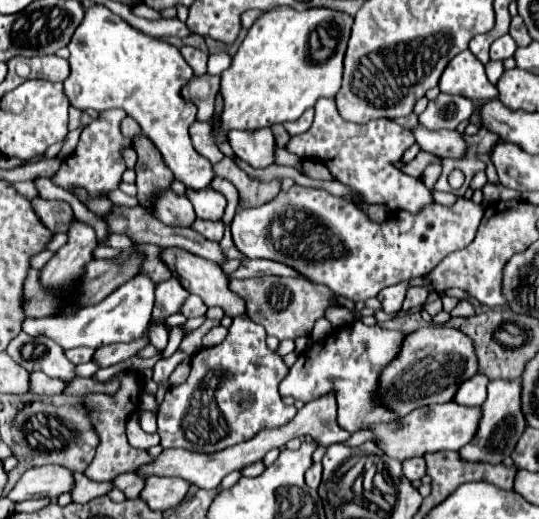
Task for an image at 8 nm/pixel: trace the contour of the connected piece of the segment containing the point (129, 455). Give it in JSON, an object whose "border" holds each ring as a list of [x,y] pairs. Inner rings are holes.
{"border":[[[121,370],[121,372],[113,374],[111,380],[119,380],[119,390],[115,394],[89,392],[89,394],[83,396],[83,406],[87,408],[87,416],[91,420],[91,426],[93,426],[93,430],[99,436],[95,458],[91,460],[91,464],[87,466],[87,470],[83,474],[87,478],[95,480],[95,482],[107,482],[107,480],[115,478],[117,474],[133,472],[133,468],[141,466],[141,456],[143,456],[143,464],[153,460],[145,450],[133,448],[127,442],[127,436],[125,436],[125,422],[139,408],[139,396],[143,392],[143,378],[141,378],[141,374],[135,372],[135,370]]]}

